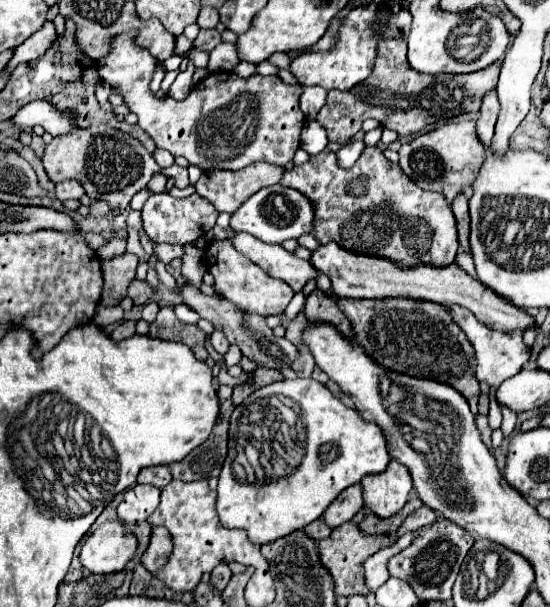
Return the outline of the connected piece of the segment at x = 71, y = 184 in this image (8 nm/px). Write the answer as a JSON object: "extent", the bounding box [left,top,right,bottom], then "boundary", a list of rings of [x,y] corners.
{"extent":[56,180,84,200],"boundary":[[[68,180],[68,182],[56,184],[56,196],[60,200],[70,200],[70,198],[76,198],[78,200],[82,194],[84,194],[84,188],[76,180]]]}

